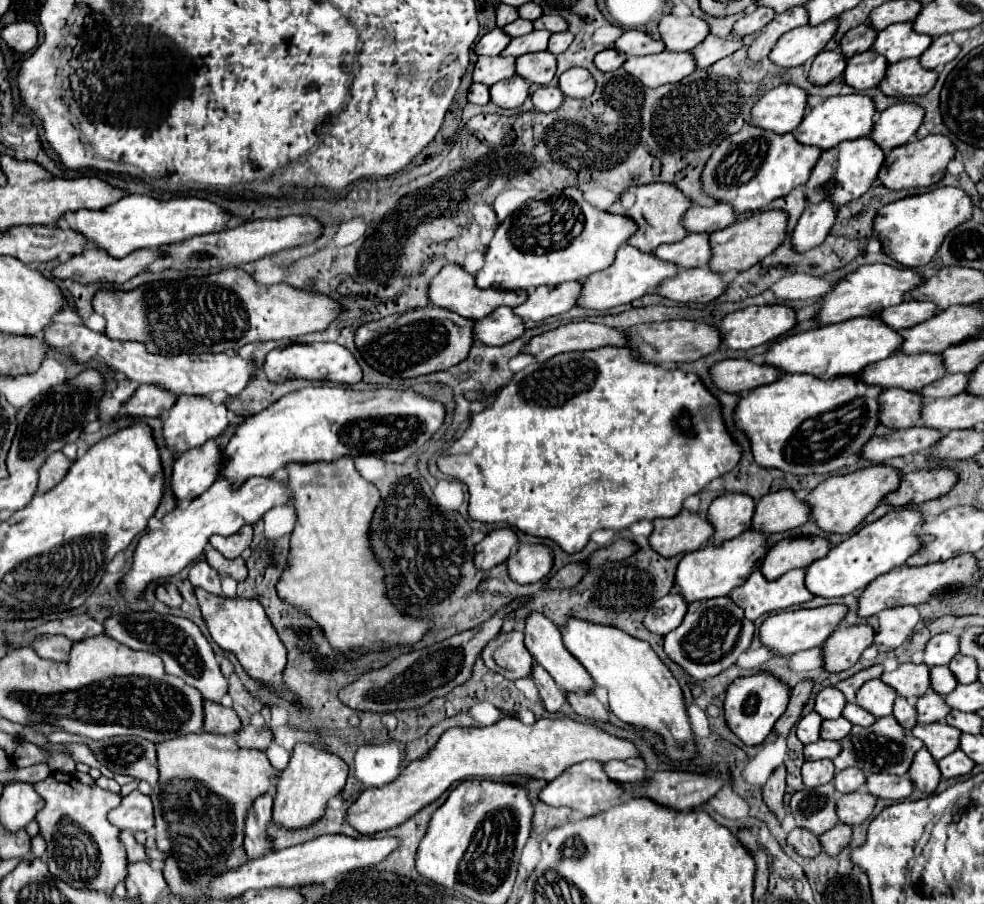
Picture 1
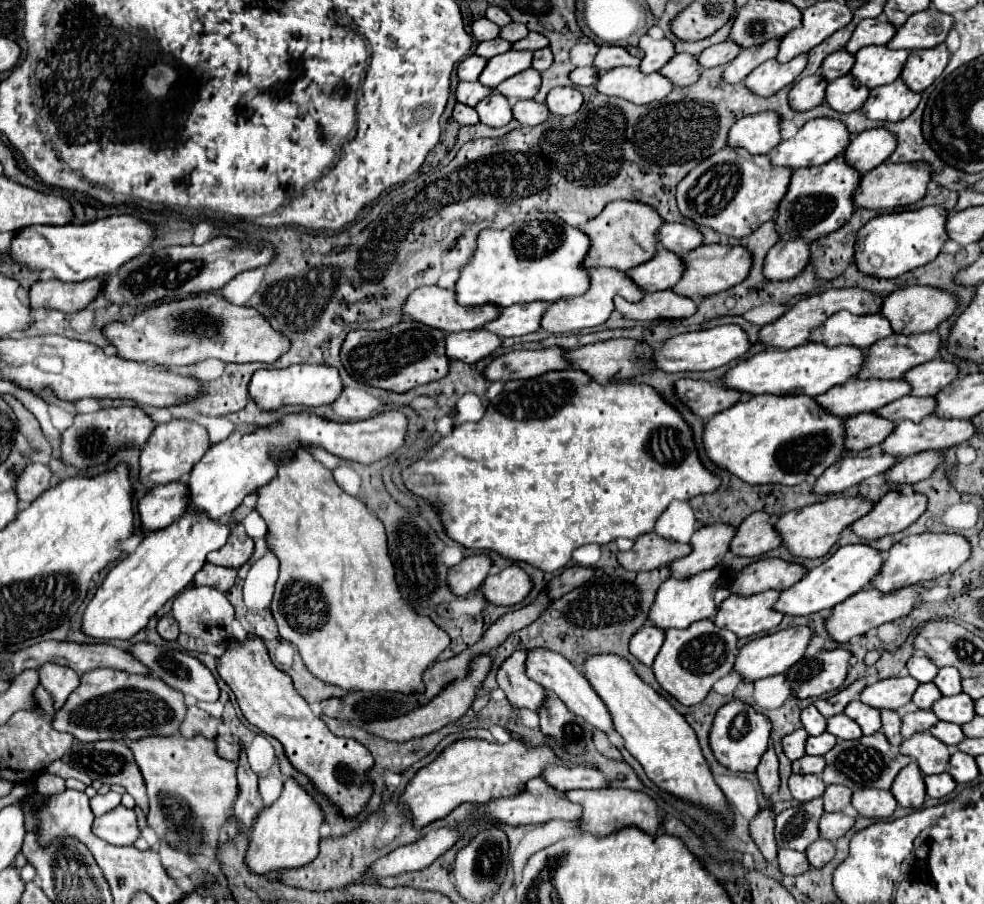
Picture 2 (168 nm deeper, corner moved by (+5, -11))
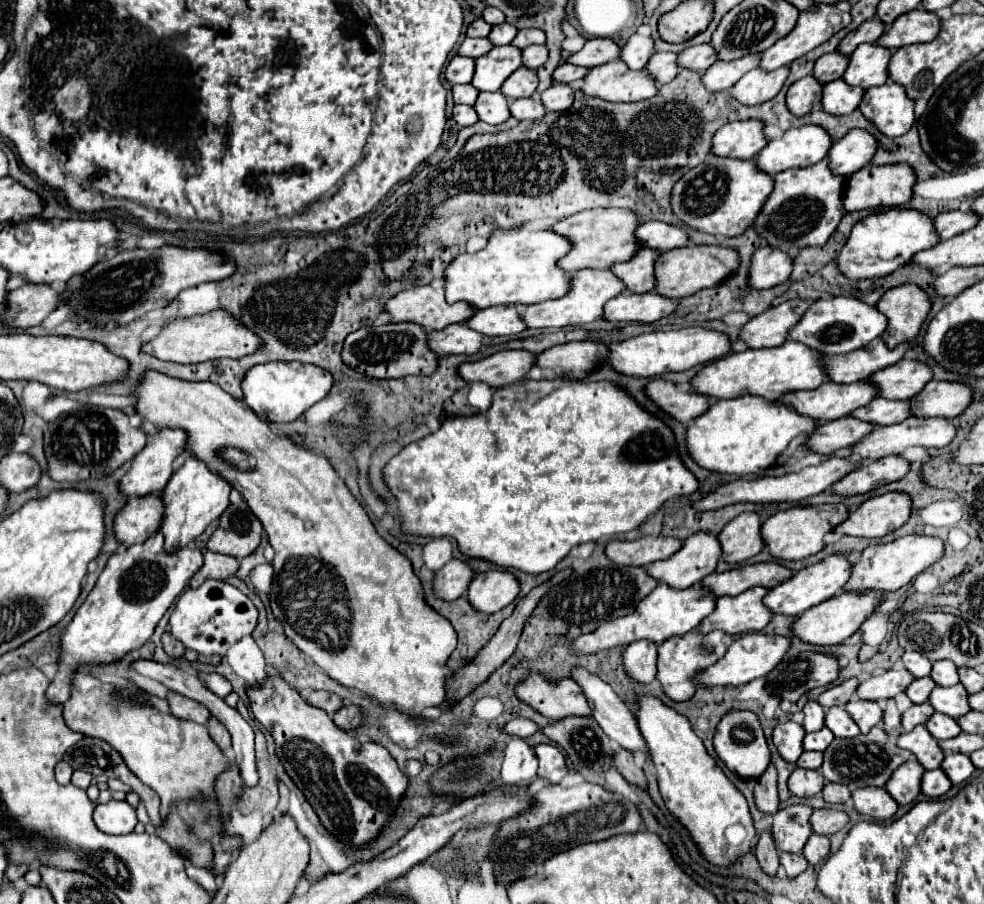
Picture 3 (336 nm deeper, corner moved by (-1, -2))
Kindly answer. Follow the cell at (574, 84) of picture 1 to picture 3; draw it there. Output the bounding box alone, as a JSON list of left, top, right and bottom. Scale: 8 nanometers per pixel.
[541,84,573,112]

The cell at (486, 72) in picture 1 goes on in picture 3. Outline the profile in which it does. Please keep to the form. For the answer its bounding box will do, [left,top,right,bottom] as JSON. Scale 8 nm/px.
[451,84,479,106]

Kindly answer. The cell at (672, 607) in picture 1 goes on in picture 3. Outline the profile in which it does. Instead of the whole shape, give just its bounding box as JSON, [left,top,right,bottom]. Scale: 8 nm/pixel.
[623,640,657,684]

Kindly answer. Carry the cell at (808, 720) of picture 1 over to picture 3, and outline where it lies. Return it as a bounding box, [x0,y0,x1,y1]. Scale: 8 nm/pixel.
[771,720,805,764]

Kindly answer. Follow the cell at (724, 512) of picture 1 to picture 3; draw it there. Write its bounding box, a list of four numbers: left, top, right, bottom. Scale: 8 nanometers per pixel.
[645,532,721,590]

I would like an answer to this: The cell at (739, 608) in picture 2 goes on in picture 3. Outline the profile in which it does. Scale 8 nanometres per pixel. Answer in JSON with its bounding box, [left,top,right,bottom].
[699,588,771,636]

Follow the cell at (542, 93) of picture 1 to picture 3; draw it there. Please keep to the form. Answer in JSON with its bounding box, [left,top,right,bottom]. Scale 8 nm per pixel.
[509,98,545,120]

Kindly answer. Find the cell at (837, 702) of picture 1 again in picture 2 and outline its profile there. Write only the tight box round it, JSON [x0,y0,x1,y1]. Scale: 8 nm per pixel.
[801,705,827,735]

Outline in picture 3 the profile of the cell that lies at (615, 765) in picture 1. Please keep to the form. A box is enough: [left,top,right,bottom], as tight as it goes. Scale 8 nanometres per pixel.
[533,744,567,784]

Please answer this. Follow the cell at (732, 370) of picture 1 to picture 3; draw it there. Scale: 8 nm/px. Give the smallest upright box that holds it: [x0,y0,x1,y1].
[645,380,709,424]

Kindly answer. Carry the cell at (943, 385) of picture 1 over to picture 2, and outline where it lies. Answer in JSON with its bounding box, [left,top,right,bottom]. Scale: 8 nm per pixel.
[877,397,935,423]

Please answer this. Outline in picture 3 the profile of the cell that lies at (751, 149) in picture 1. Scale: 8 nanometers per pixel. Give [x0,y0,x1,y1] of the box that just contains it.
[671,156,773,238]

